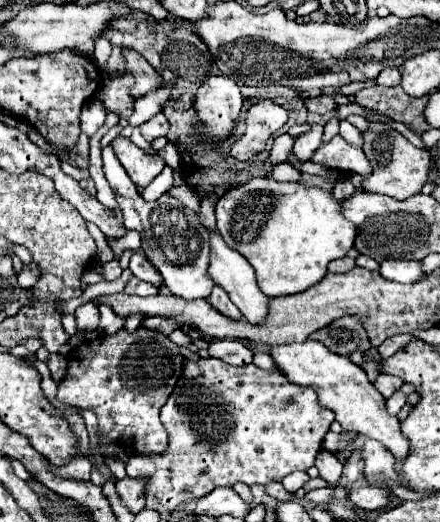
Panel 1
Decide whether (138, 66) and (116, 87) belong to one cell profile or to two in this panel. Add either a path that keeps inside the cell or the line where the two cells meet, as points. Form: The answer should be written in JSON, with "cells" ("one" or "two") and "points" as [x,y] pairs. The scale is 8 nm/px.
{"cells":"two","points":[[124,73],[131,73],[135,77],[136,84],[135,87],[131,90],[131,92],[136,99]]}

